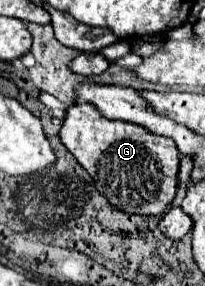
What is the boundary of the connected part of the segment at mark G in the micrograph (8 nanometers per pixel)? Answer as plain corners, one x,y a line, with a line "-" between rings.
76,102
68,106
66,120
60,128
60,138
64,146
74,154
74,158
94,178
96,190
104,194
112,206
128,214
162,214
166,206
174,200
176,186
178,186
178,162
180,162
180,154
178,154
178,148
174,146
174,140
166,136
150,134
144,126
138,126
132,122
108,120
98,112
96,106
86,102

